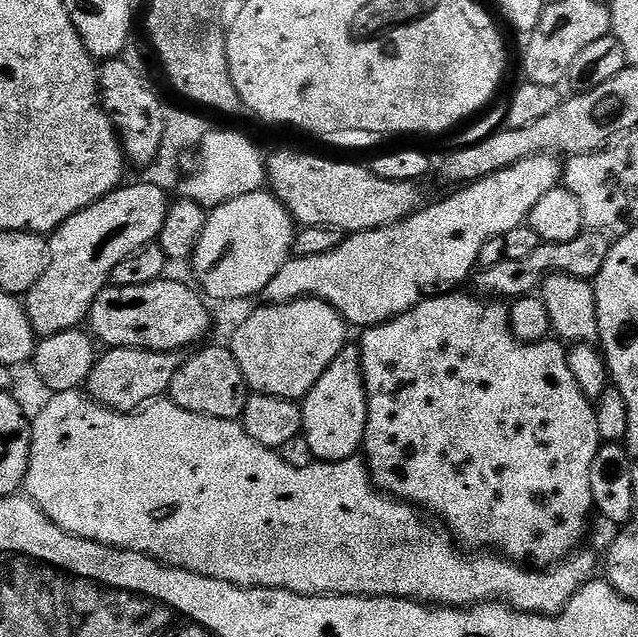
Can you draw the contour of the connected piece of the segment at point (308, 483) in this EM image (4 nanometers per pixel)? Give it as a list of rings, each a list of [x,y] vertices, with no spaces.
[[[81,389],[77,390],[60,390],[49,395],[50,399],[46,402],[46,407],[39,412],[38,415],[33,415],[32,425],[30,428],[30,463],[28,464],[28,472],[26,473],[26,480],[24,483],[25,493],[28,495],[31,502],[42,511],[46,517],[50,518],[61,530],[65,530],[67,534],[74,534],[78,538],[87,538],[93,542],[99,542],[105,546],[114,546],[118,550],[131,550],[137,554],[144,554],[147,558],[152,558],[156,562],[161,562],[170,568],[177,568],[180,570],[187,570],[193,574],[199,574],[205,578],[215,578],[221,582],[227,582],[233,586],[240,586],[243,588],[265,588],[267,590],[291,590],[296,596],[365,596],[368,598],[409,598],[417,600],[422,604],[437,604],[442,608],[469,608],[475,604],[505,604],[512,606],[516,610],[525,610],[528,614],[549,614],[551,616],[562,613],[562,610],[570,601],[572,596],[578,591],[581,586],[585,586],[587,582],[595,577],[594,569],[599,569],[600,562],[593,553],[582,554],[583,552],[575,553],[573,556],[566,559],[564,562],[558,563],[556,566],[549,568],[527,568],[525,565],[510,561],[509,558],[499,556],[494,552],[463,552],[456,545],[455,539],[452,537],[449,529],[443,528],[441,525],[433,526],[424,515],[421,514],[421,509],[415,508],[409,501],[403,500],[401,497],[395,496],[389,492],[383,492],[376,485],[373,478],[370,476],[370,467],[366,465],[361,457],[355,456],[348,460],[340,460],[339,462],[319,462],[315,461],[313,466],[308,468],[292,468],[284,461],[281,453],[264,448],[260,444],[256,444],[256,440],[252,440],[252,436],[248,436],[248,432],[242,427],[241,421],[232,418],[209,418],[203,414],[196,412],[188,412],[184,408],[180,408],[175,402],[169,400],[158,400],[153,404],[147,405],[145,408],[137,412],[119,412],[111,410],[109,406],[103,406],[100,402],[95,402],[90,397],[89,393],[83,392]]]

